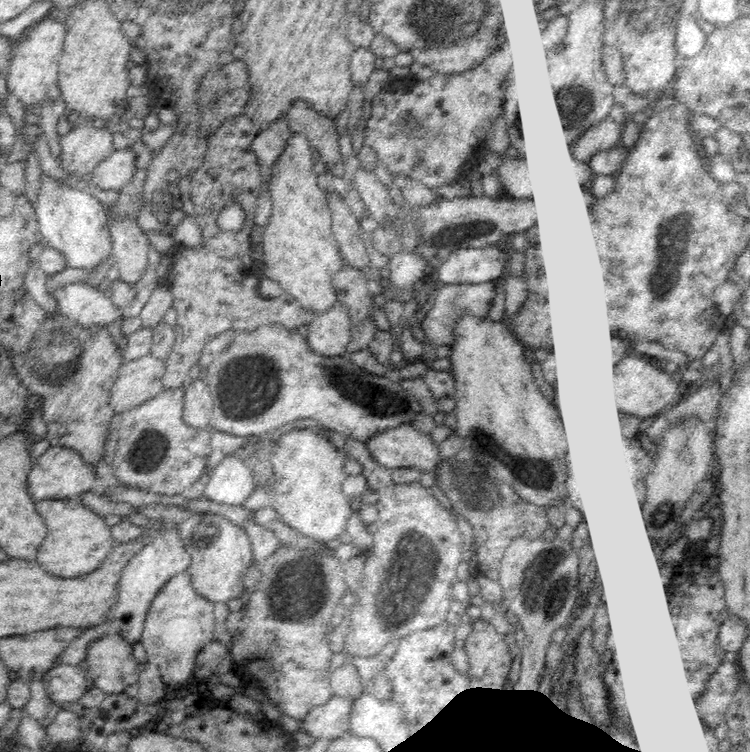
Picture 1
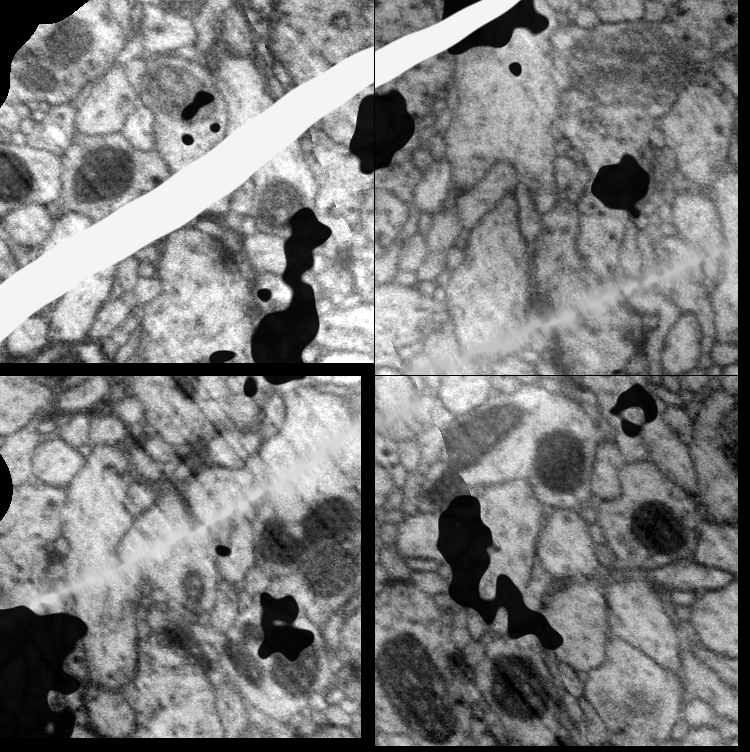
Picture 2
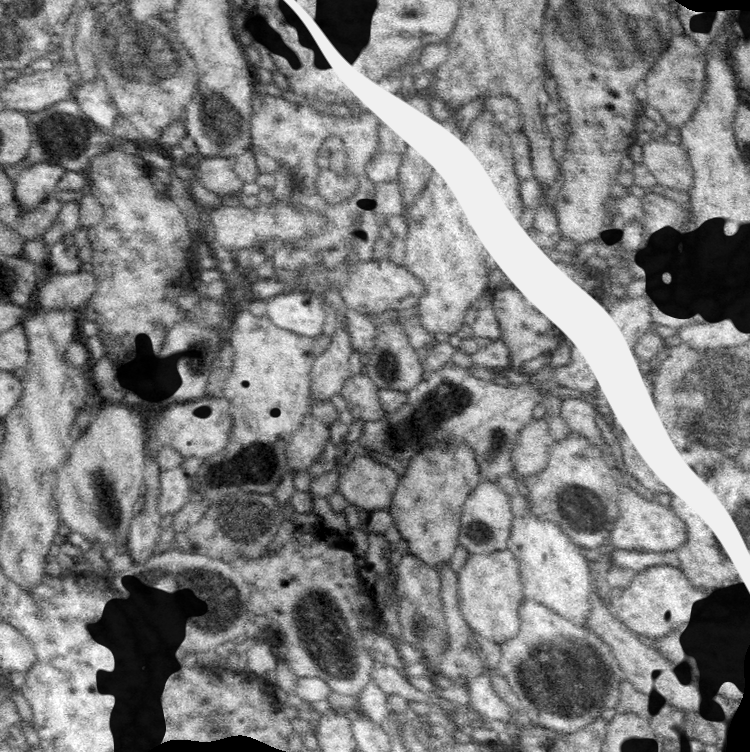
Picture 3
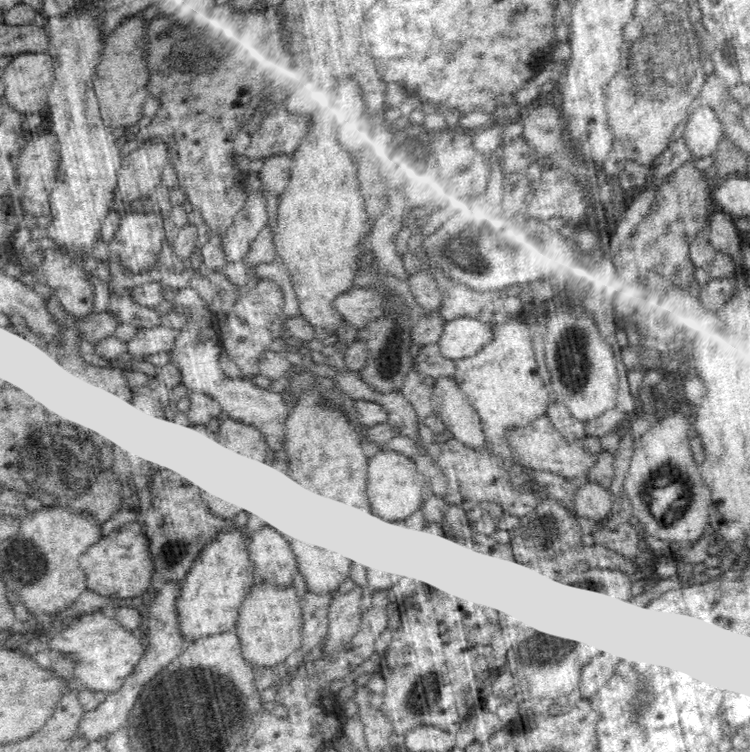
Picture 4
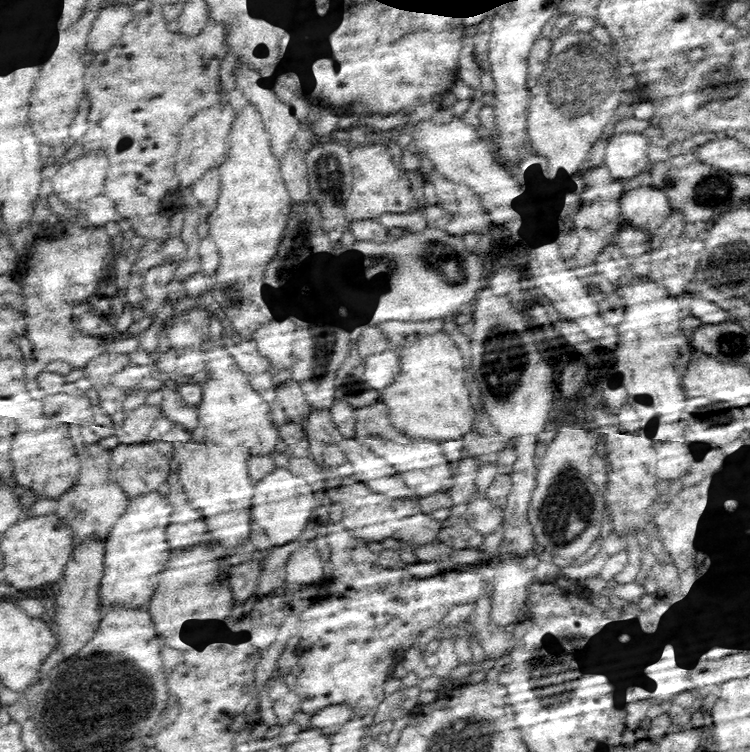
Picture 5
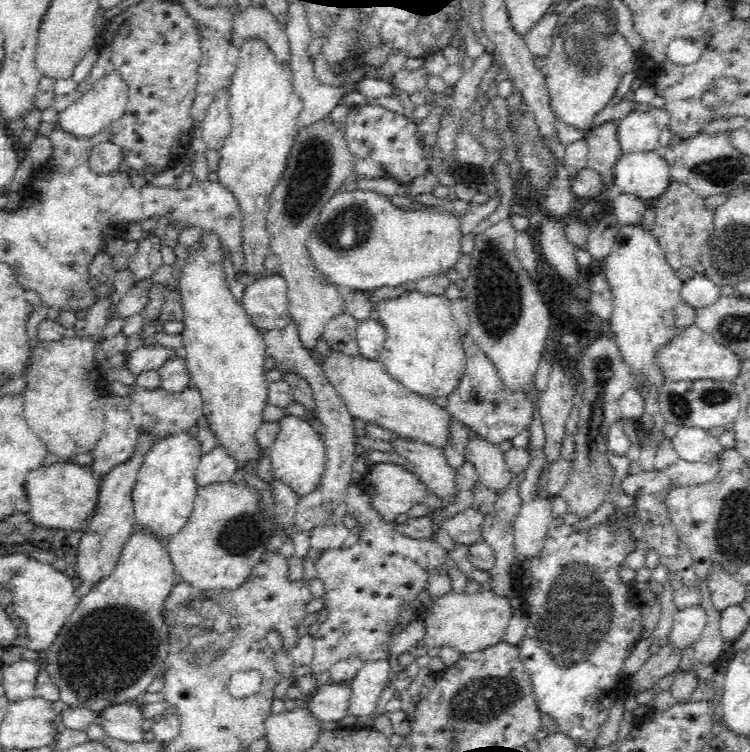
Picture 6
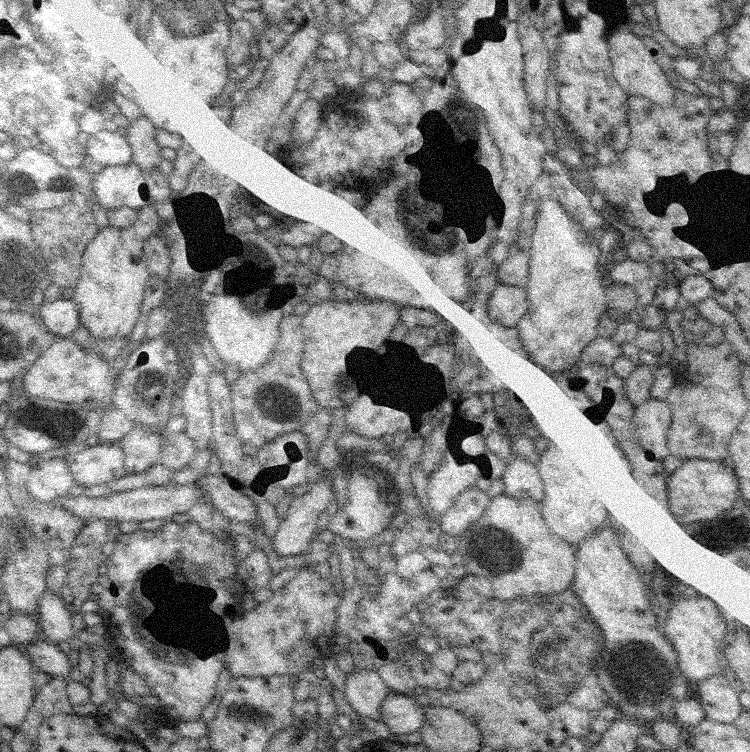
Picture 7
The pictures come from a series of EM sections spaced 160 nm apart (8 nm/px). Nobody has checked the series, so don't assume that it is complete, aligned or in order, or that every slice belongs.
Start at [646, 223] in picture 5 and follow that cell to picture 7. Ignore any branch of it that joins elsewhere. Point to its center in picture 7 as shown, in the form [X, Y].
[126, 185]

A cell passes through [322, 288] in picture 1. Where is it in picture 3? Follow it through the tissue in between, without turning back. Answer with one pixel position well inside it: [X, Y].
[448, 229]

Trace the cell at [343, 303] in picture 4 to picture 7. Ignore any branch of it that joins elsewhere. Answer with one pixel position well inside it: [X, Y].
[509, 306]

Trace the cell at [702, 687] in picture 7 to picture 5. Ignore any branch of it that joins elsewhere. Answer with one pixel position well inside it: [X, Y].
[6, 742]

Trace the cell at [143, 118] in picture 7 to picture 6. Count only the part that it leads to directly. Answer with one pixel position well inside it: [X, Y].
[601, 141]

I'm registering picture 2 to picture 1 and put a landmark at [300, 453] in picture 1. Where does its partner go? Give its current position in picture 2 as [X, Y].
[502, 523]

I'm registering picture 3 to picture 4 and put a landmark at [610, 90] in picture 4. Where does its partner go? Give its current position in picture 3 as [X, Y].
[193, 63]

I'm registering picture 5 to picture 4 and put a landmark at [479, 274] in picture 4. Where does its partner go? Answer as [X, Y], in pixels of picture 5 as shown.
[411, 300]

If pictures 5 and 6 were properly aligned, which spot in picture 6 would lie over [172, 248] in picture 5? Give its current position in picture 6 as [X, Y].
[176, 198]

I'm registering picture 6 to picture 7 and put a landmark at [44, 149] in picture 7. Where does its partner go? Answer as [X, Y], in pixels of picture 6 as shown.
[707, 130]

